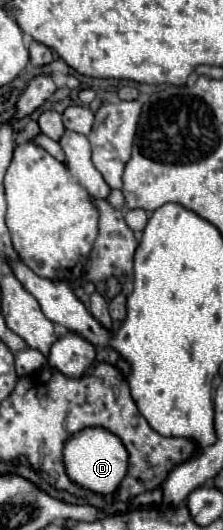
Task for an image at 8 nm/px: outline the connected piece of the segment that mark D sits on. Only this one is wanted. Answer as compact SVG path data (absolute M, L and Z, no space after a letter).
M88 427L88 429L78 431L66 441L64 463L66 463L66 473L74 483L100 495L112 495L126 475L128 453L122 441L110 431L100 429L100 427Z

